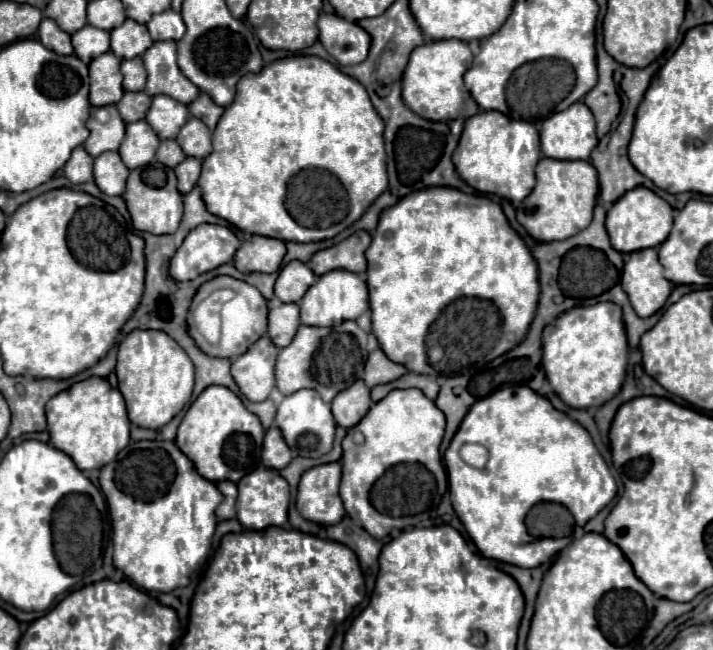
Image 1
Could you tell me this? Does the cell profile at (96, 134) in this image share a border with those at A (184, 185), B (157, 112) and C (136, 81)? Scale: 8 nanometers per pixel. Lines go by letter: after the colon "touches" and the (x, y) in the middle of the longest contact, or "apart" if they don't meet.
A: apart
B: apart
C: apart

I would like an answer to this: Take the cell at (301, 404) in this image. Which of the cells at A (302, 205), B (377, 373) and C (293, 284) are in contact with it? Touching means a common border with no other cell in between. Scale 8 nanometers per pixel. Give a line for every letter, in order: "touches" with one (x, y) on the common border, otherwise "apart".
A: apart
B: apart
C: apart

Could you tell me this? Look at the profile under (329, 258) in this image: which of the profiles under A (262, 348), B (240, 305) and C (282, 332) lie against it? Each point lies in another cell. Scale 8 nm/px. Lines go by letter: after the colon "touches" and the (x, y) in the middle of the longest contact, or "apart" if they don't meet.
A: apart
B: apart
C: apart

